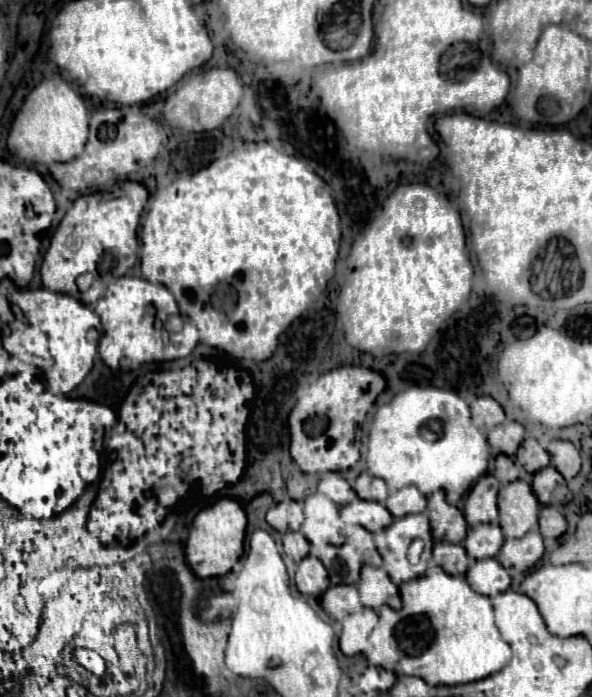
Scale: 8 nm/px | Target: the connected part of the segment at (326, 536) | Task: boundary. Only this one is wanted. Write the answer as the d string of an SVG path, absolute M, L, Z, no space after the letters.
M315 495L305 503L305 519L301 525L303 535L313 545L341 545L343 523L339 519L337 505L325 495Z

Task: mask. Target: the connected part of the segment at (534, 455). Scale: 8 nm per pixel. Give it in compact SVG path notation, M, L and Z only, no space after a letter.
M525 439L519 447L517 463L521 465L521 469L525 473L533 475L533 473L537 473L549 465L549 455L535 439Z

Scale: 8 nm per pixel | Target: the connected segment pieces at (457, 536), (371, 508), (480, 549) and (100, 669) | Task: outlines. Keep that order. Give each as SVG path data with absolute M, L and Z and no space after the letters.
M433 495L429 497L429 505L427 505L427 517L431 521L431 529L435 539L443 541L443 543L461 543L465 533L467 533L467 523L463 513L449 505L447 501L443 501L441 497Z
M355 501L353 505L341 509L341 517L349 523L365 527L371 533L385 529L393 521L391 513L383 507L383 503L377 501Z
M475 525L473 531L467 533L463 547L471 559L487 559L497 555L503 541L505 537L499 525Z
M77 649L77 651L75 651L75 657L77 657L77 661L79 661L87 671L91 671L93 675L101 677L101 675L105 673L105 661L103 661L95 651Z

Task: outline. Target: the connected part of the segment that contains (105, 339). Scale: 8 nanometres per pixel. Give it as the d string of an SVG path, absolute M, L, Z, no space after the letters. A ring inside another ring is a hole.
M119 277L107 291L103 299L99 299L95 313L101 319L103 325L103 337L99 341L99 355L105 361L107 367L115 371L127 371L137 369L143 363L161 361L163 357L179 353L181 345L183 349L197 347L197 331L193 325L187 323L187 329L181 331L165 331L167 319L171 315L177 315L177 303L173 295L163 285L153 285L139 277ZM165 339L165 345L163 345Z

